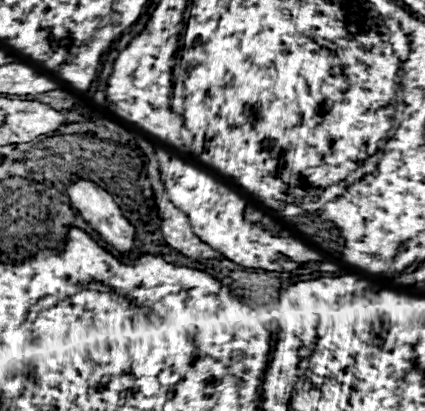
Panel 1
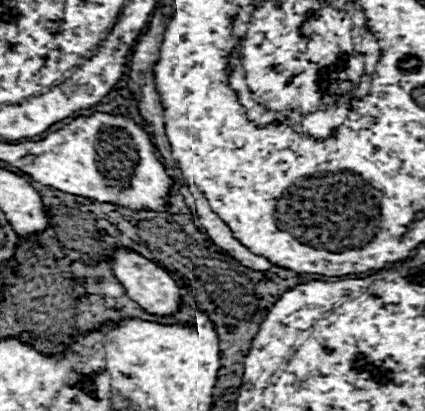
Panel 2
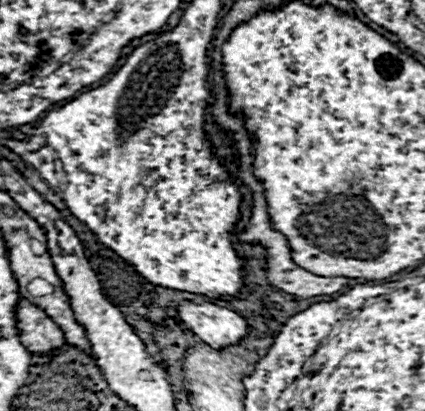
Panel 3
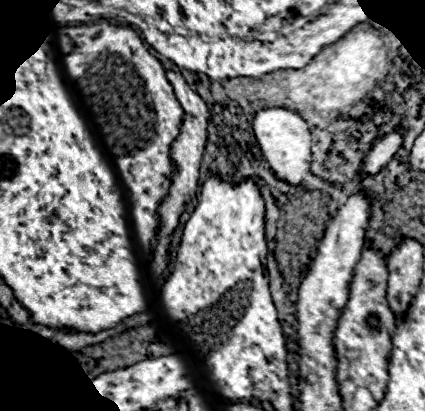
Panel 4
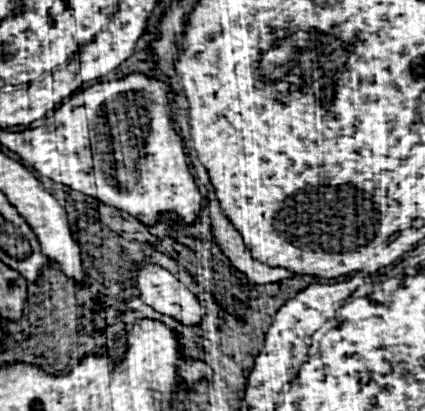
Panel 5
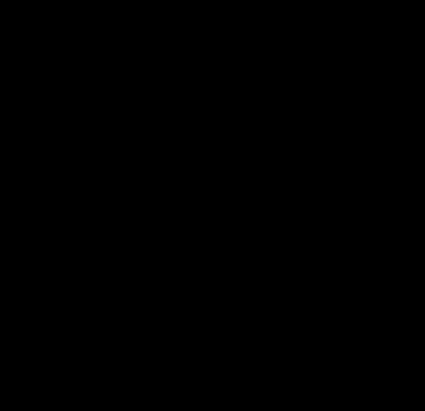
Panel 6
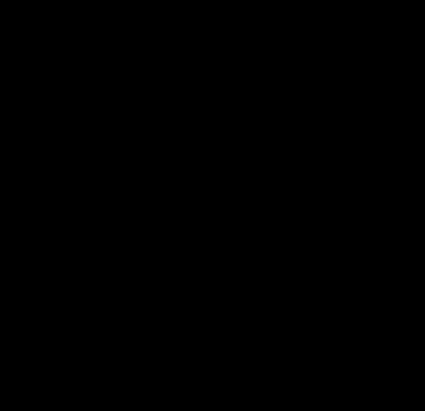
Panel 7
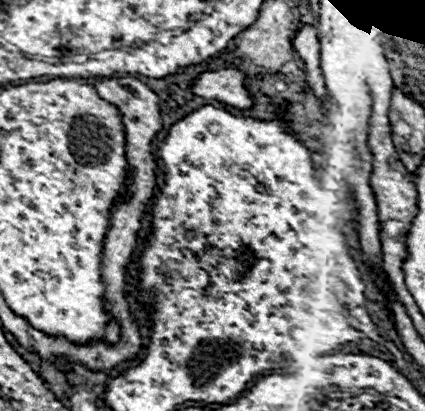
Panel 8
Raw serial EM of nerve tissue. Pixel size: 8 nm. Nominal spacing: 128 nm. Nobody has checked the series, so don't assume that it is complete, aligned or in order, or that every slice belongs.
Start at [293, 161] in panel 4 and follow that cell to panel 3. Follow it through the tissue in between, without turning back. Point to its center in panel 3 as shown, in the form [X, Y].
[211, 324]

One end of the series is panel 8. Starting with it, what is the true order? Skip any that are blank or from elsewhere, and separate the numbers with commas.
8, 3, 4, 5, 2, 1

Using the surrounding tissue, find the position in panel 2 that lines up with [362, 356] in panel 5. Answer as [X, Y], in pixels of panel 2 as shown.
[355, 345]

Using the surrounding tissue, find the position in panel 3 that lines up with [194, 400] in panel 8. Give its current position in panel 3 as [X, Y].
[163, 24]

